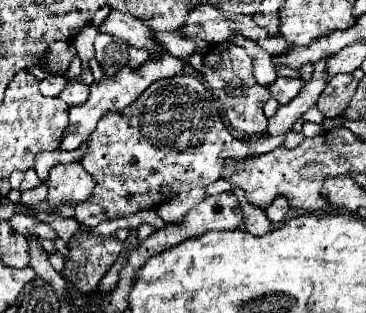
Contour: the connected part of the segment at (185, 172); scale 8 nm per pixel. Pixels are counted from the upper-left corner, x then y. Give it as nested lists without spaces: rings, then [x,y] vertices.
[[[192,74],[172,76],[172,78],[166,78],[166,80],[154,82],[144,94],[140,94],[140,98],[138,98],[136,102],[132,102],[132,106],[128,106],[126,110],[116,112],[116,114],[106,114],[106,116],[100,120],[100,126],[96,128],[96,132],[92,134],[92,138],[88,140],[88,152],[82,156],[82,164],[84,164],[84,168],[88,170],[88,174],[92,174],[96,186],[94,186],[92,196],[90,196],[86,202],[82,202],[82,204],[76,206],[76,216],[74,216],[74,218],[76,218],[78,222],[82,222],[82,224],[94,228],[94,226],[98,226],[100,222],[106,222],[106,220],[112,220],[112,218],[132,216],[132,214],[142,212],[142,210],[152,210],[152,208],[160,206],[160,202],[164,202],[164,200],[170,198],[170,196],[176,196],[176,194],[180,194],[180,192],[188,192],[188,190],[192,190],[192,188],[206,188],[208,184],[212,184],[214,180],[218,180],[220,174],[222,174],[222,164],[224,164],[224,160],[228,160],[228,158],[240,160],[240,158],[248,158],[250,154],[252,154],[252,156],[265,154],[281,146],[284,140],[285,137],[261,137],[255,142],[250,143],[232,136],[230,130],[228,130],[228,126],[226,126],[226,120],[224,120],[224,110],[220,110],[220,100],[214,98],[214,94],[208,90],[208,86],[206,86],[202,80],[198,80],[196,76],[192,76]]]

